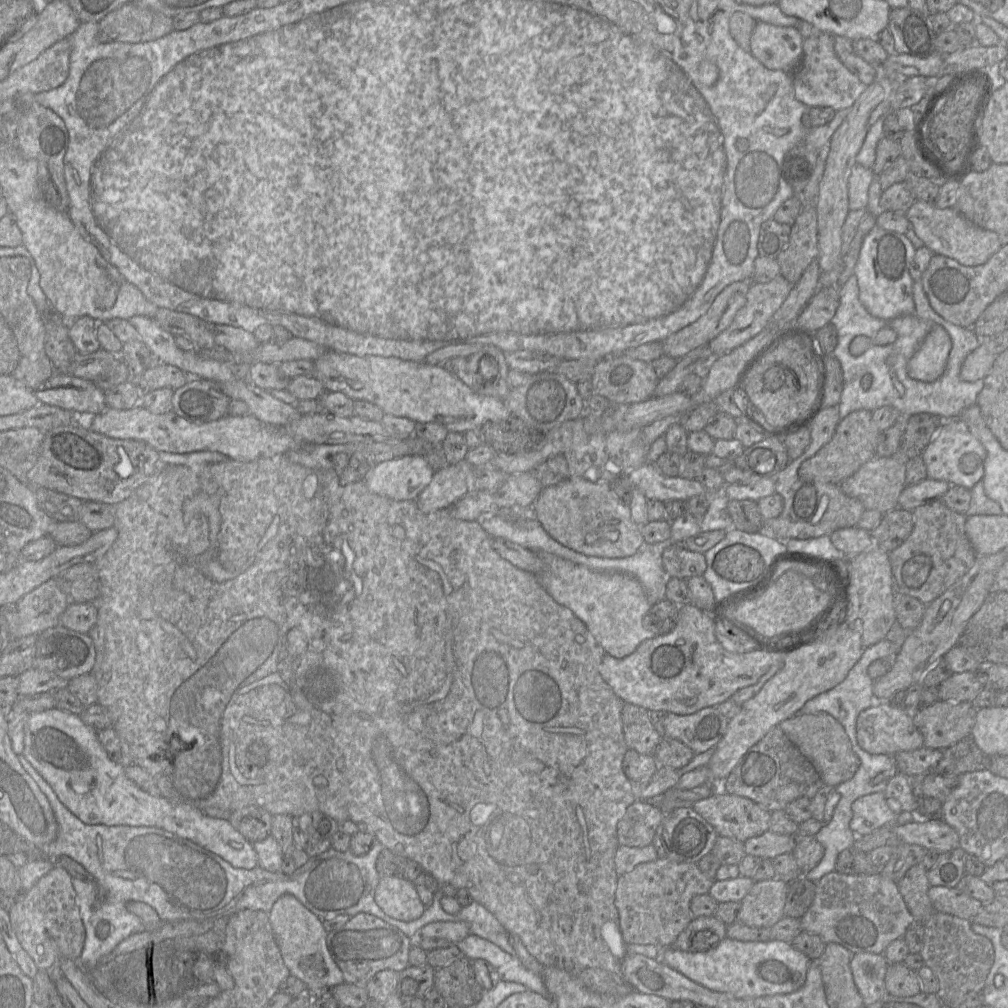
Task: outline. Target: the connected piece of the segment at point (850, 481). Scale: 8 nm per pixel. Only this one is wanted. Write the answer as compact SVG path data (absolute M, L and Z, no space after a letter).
M899 450L893 456L873 456L852 476L845 479L840 487L849 497L862 502L865 510L876 510L883 514L898 507L898 498L906 487L905 466L907 459Z

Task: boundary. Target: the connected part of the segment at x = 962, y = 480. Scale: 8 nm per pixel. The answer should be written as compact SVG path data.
M960 419L944 420L921 457L926 465L927 478L945 481L951 486L971 490L984 476L984 461L987 452L981 442Z

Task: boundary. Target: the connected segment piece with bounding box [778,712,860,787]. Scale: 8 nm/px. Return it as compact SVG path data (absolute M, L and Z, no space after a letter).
M826 712L794 715L778 725L790 741L813 764L824 785L836 787L855 775L860 759L852 749L842 724Z

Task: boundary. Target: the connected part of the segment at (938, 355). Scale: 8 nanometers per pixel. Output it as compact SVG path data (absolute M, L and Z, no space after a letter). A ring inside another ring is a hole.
M933 325L907 364L907 373L921 382L933 382L945 371L952 343L948 332Z

